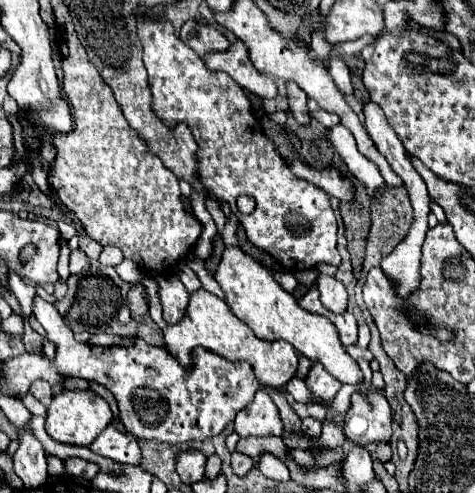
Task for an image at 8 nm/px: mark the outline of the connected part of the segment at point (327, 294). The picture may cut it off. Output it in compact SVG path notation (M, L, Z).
M321 274L317 278L317 290L325 308L337 310L337 312L347 310L347 290L337 278Z

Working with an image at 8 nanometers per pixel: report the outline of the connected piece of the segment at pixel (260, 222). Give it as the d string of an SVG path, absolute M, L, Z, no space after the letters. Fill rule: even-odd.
M139 16L137 30L143 44L143 62L149 72L149 88L153 94L151 110L171 130L177 124L187 124L191 128L195 142L199 144L197 158L199 158L199 172L205 186L213 192L217 200L225 200L231 206L231 212L245 226L249 242L269 252L289 272L309 270L317 266L319 262L337 266L341 262L341 256L337 252L337 220L329 202L329 194L317 188L315 184L303 178L297 178L291 172L289 164L279 156L275 144L263 134L259 120L251 114L251 100L247 98L245 90L237 86L225 72L205 70L203 60L197 54L193 54L193 50L189 50L189 46L185 46L175 36L173 24L167 20L167 16L161 16L161 18ZM239 194L249 194L257 200L257 208L251 216L245 216L237 210L235 200Z

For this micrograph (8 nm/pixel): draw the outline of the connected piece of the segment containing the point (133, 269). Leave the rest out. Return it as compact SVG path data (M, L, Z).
M123 260L119 266L115 266L115 270L129 284L135 284L137 280L143 278L143 270L133 260Z

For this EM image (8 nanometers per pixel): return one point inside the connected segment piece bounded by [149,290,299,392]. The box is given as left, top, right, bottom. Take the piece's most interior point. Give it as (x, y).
(209, 324)

